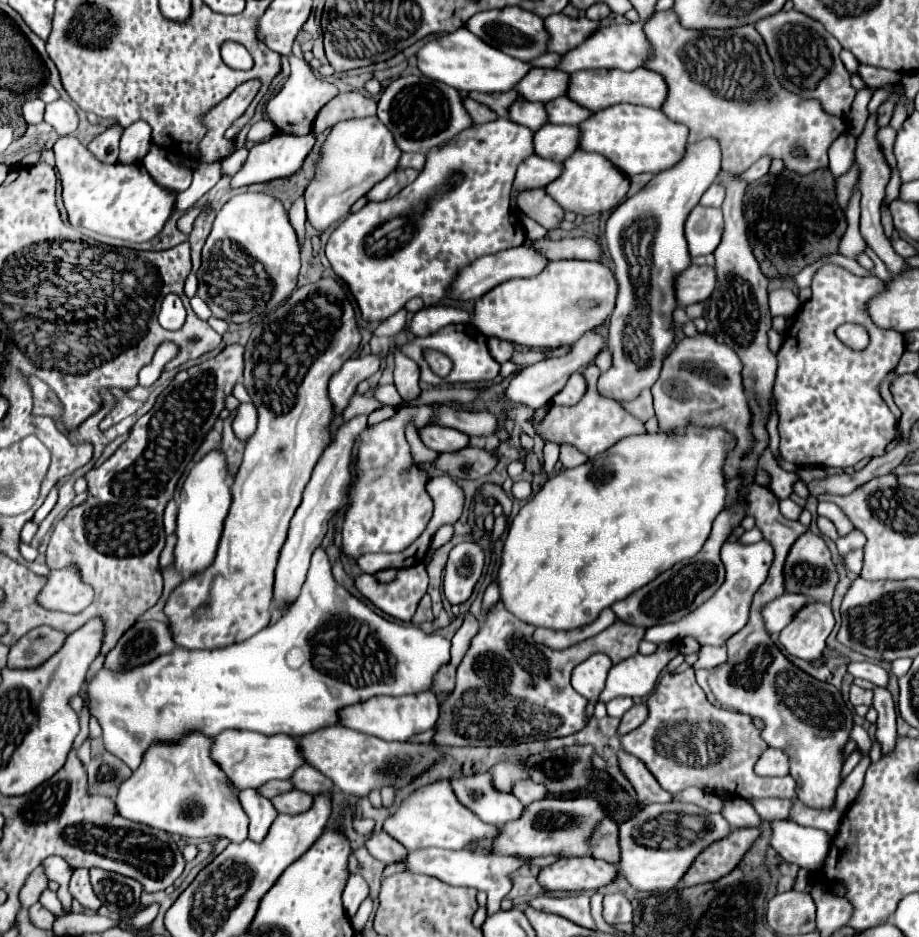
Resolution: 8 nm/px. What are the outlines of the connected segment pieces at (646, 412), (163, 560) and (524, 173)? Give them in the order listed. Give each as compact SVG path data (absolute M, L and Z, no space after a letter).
M642 390L634 400L626 402L626 400L620 400L622 406L626 408L626 412L630 412L634 418L638 418L640 422L646 422L648 418L654 416L654 408L652 408L652 394L650 390Z
M174 534L166 538L166 548L164 548L162 554L160 554L160 564L162 564L162 568L166 568L166 566L172 564L172 552L174 552Z
M528 156L516 170L514 184L512 184L512 208L518 192L522 190L532 190L532 188L544 188L548 182L556 180L562 172L560 164L554 164L552 160L542 160L540 156Z

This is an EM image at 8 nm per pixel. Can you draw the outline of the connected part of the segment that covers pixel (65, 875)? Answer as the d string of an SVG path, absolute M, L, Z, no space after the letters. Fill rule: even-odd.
M50 856L48 862L44 862L44 872L48 882L58 882L60 886L68 886L68 880L72 876L72 868L58 856Z

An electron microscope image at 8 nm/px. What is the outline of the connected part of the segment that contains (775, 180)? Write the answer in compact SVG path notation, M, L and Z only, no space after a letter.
M818 168L806 176L798 172L790 172L790 170L782 170L776 176L772 174L762 176L760 180L748 184L744 194L744 212L750 212L748 234L750 234L750 244L754 248L754 256L768 278L796 276L806 264L816 262L824 254L838 252L838 244L842 240L842 234L846 232L846 216L836 204L834 176L830 174L828 168Z

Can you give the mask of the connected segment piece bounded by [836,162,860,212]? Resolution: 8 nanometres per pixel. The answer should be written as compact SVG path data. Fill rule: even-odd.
M854 162L854 164L852 164L852 168L850 168L846 174L842 174L842 176L838 176L838 178L836 178L838 204L842 204L842 210L844 210L844 212L846 212L846 208L848 208L850 196L854 194L856 186L858 186L858 174L860 174L860 170L858 170L858 164Z

